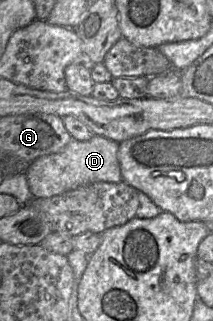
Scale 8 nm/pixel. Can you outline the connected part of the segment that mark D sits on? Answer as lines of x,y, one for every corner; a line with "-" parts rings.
99,135
88,141
72,138
61,152
42,156
29,165
25,172
29,189
34,198
48,198
93,182
121,182
118,149
118,142

